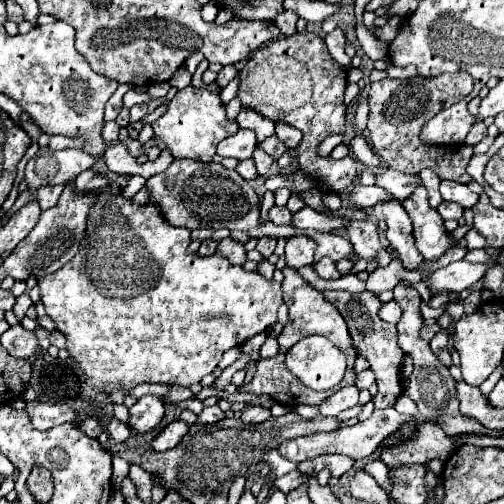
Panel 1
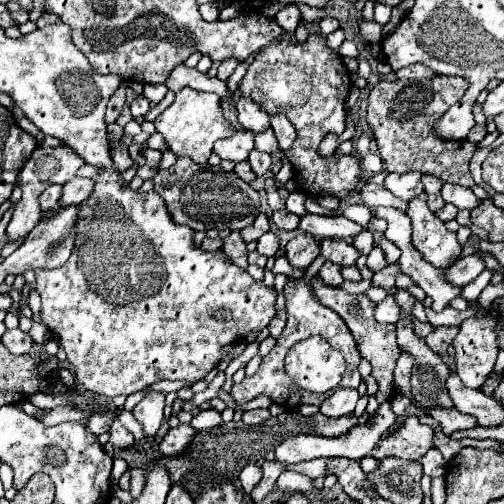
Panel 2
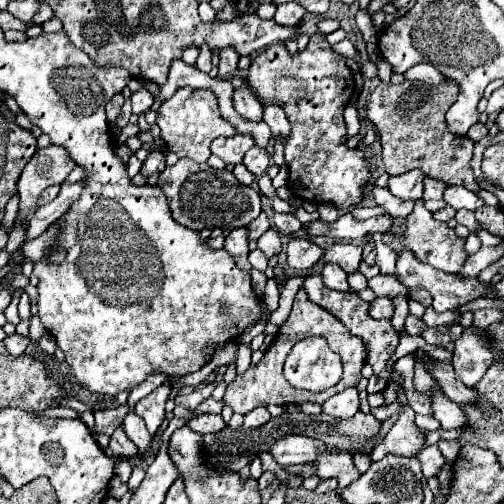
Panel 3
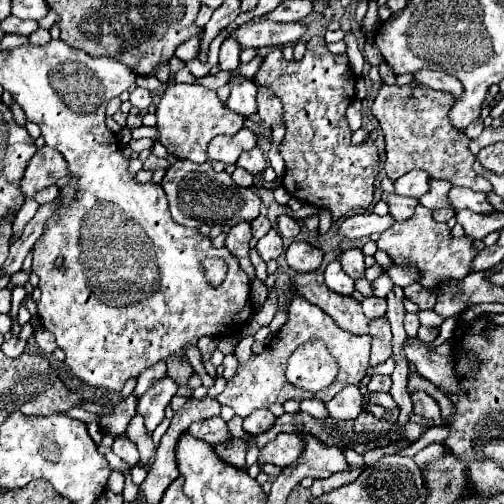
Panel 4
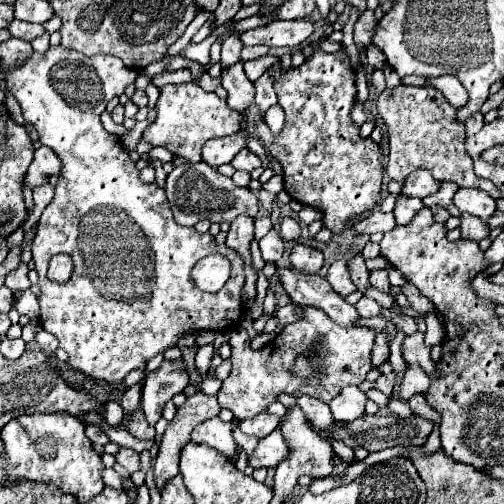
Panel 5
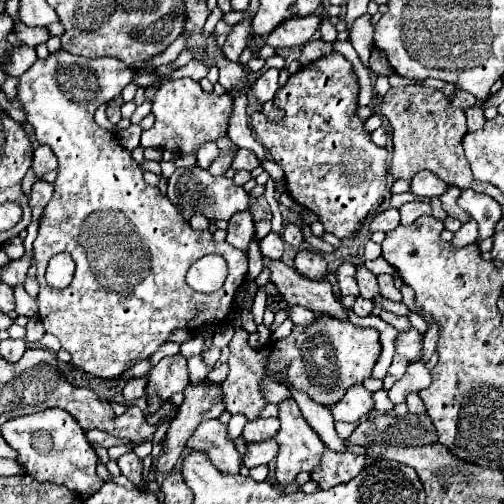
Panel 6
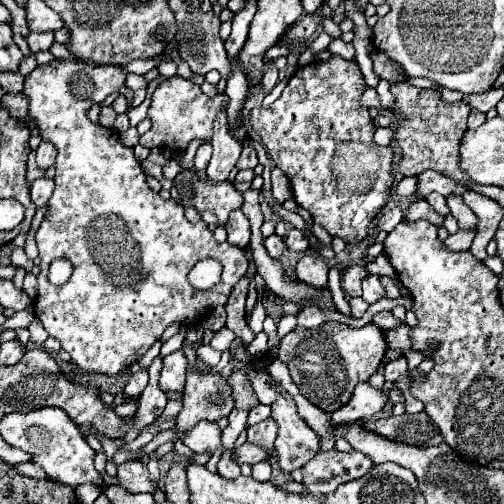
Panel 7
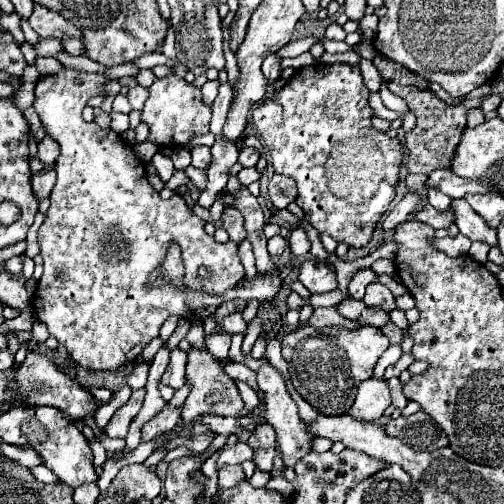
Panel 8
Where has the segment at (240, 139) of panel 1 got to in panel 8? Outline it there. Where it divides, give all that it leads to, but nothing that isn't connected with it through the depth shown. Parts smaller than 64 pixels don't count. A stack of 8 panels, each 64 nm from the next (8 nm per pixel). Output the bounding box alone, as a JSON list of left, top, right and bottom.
[192,146,210,170]

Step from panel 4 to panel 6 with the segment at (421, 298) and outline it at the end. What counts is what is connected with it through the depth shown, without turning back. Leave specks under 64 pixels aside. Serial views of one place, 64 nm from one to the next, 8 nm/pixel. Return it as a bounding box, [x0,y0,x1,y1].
[400,284,419,313]

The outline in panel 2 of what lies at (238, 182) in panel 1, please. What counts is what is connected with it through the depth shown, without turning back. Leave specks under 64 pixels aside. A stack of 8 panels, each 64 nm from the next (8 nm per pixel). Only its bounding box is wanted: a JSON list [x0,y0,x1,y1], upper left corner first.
[152,158,360,283]

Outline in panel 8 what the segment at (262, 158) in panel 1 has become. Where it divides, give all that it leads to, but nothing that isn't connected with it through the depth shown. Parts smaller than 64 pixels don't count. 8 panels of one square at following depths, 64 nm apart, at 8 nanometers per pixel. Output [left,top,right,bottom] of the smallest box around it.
[238,148,260,166]

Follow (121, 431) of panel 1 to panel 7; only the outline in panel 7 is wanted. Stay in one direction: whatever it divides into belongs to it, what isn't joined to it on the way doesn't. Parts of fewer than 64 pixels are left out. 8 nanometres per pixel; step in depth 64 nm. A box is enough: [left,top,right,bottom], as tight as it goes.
[118,460,158,492]

